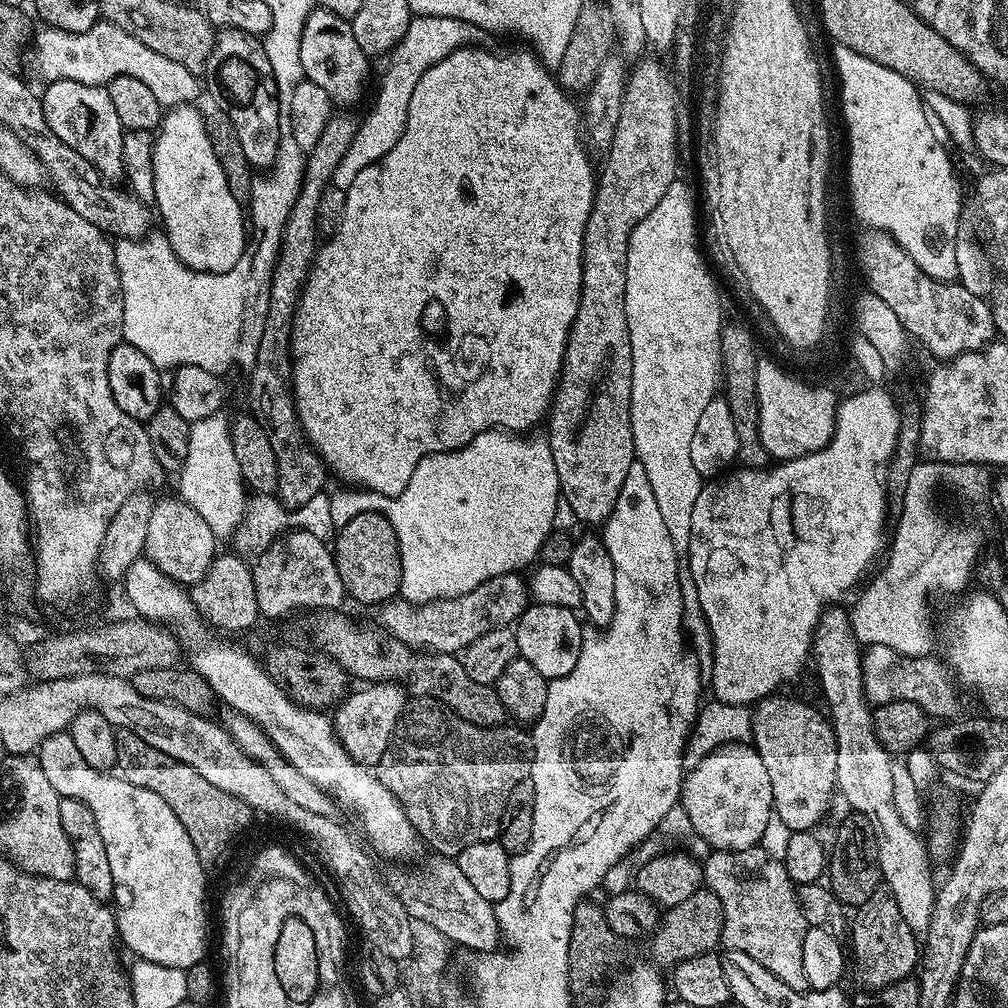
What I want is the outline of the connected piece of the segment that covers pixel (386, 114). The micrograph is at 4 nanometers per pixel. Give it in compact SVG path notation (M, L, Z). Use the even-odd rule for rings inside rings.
M413 15L408 23L406 34L398 44L391 49L392 61L380 80L380 89L376 92L376 101L368 112L368 117L359 121L353 141L350 142L345 156L338 162L337 168L332 174L331 183L337 188L347 188L352 185L356 175L366 166L378 162L398 142L406 126L406 114L410 106L410 94L414 94L414 86L418 78L422 78L424 71L434 62L446 58L448 53L457 46L468 46L478 35L478 29L474 24L468 24L464 20L455 20L445 16L418 16Z

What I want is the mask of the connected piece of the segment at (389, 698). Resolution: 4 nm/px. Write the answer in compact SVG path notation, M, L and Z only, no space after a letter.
M368 682L360 686L357 692L349 691L336 705L334 715L331 717L332 727L335 728L336 737L345 748L346 754L355 763L375 766L379 764L382 754L386 754L386 746L405 707L406 693L401 685Z

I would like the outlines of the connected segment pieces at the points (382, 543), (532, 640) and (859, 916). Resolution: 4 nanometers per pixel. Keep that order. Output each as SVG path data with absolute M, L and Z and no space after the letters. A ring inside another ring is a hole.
M363 512L357 516L349 516L339 525L338 531L334 536L334 543L336 542L336 568L334 564L334 576L340 579L340 584L357 600L360 604L373 604L379 606L387 600L391 600L399 593L400 579L402 578L402 562L400 561L400 547L398 546L398 538L394 534L394 526L390 526L390 522L380 512Z
M529 603L514 624L519 659L528 662L547 681L570 674L578 662L580 649L586 639L580 624L582 625L581 617L573 609L557 604Z
M884 886L876 889L866 902L855 909L856 917L850 920L850 956L856 959L856 972L865 984L865 989L879 990L899 980L907 980L917 971L921 949L916 948L917 935L908 927L902 918L902 911L892 894ZM913 971L913 972L912 972Z

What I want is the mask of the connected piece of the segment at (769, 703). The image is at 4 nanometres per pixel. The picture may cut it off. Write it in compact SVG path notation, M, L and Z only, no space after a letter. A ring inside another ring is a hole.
M773 694L757 703L752 712L751 743L762 758L763 765L770 776L773 790L774 815L782 818L791 832L810 832L816 823L824 816L828 803L837 791L836 767L836 738L831 723L823 711L817 710L811 703L803 704L800 700L787 700L784 694Z

